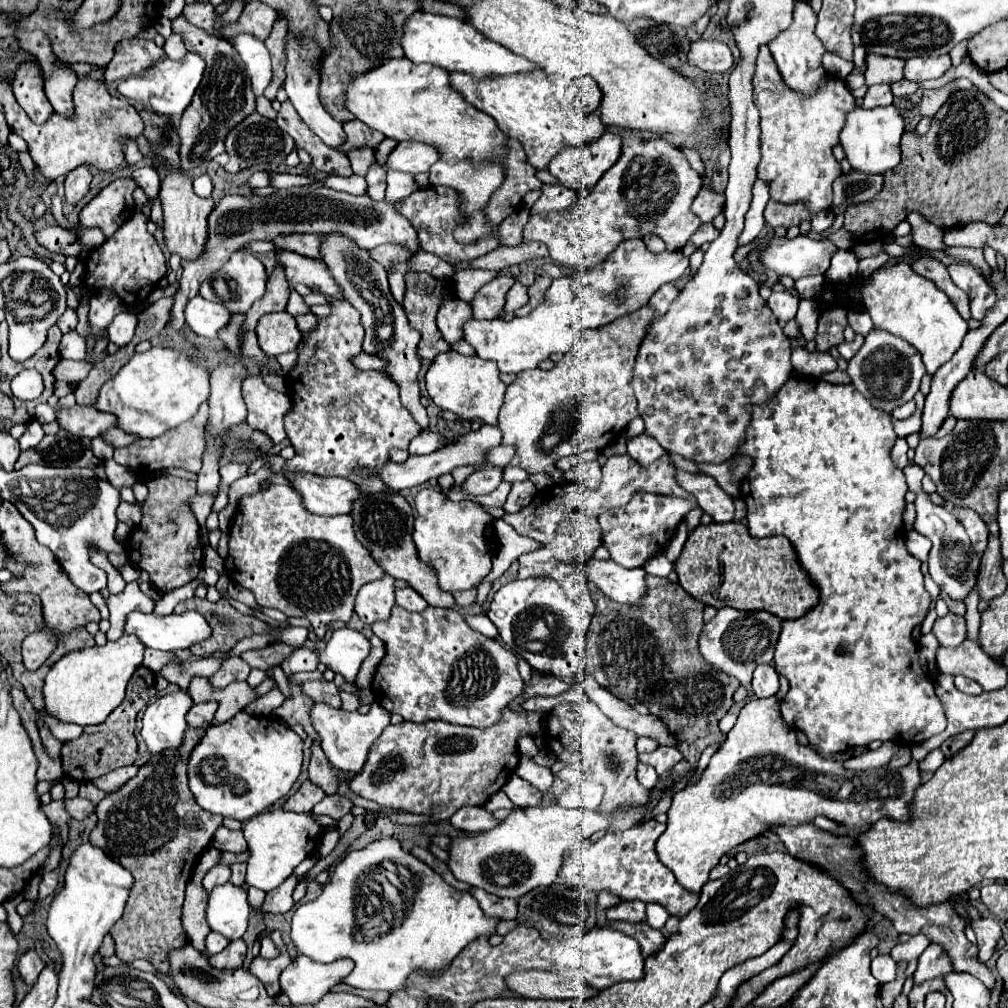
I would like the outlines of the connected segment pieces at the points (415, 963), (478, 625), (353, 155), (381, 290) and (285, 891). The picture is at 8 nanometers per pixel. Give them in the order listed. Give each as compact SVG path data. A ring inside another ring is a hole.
M383 837L367 845L365 849L351 851L337 867L331 881L323 887L323 893L311 901L297 907L293 913L291 937L299 953L315 959L315 961L337 961L351 959L355 963L353 971L343 979L343 983L355 989L373 989L373 991L389 991L397 993L407 989L407 977L415 971L433 973L449 967L453 959L461 953L461 949L481 935L491 935L497 927L497 921L485 917L477 899L467 891L457 891L447 885L441 875L437 875L423 861L405 851L395 837ZM365 879L373 879L383 887L383 897L369 895L361 887L365 887Z
M479 613L479 615L465 615L465 621L467 621L467 625L469 625L471 629L475 629L475 631L487 635L487 637L493 637L493 639L495 639L495 637L499 635L497 627L495 627L495 625L489 621L489 617L483 615L483 613Z
M357 149L357 151L347 153L347 157L351 161L353 173L355 175L365 175L371 167L371 161L373 161L373 149Z
M323 235L321 239L323 239L321 255L323 255L325 265L329 267L329 271L341 285L347 301L361 313L361 325L365 329L363 351L387 361L387 367L383 371L389 379L393 379L399 385L401 401L403 401L405 409L409 409L413 413L413 418L422 428L428 429L427 411L419 401L421 391L419 391L419 381L417 381L417 373L421 369L421 359L417 355L417 343L421 337L415 329L409 327L403 307L397 301L393 301L385 269L369 257L367 249L357 247L353 241L349 241L343 235Z
M291 875L283 885L279 885L277 889L269 891L267 897L265 897L265 903L263 903L263 913L271 911L271 913L283 913L283 911L289 911L295 901L293 901L293 891L299 883L299 877Z

